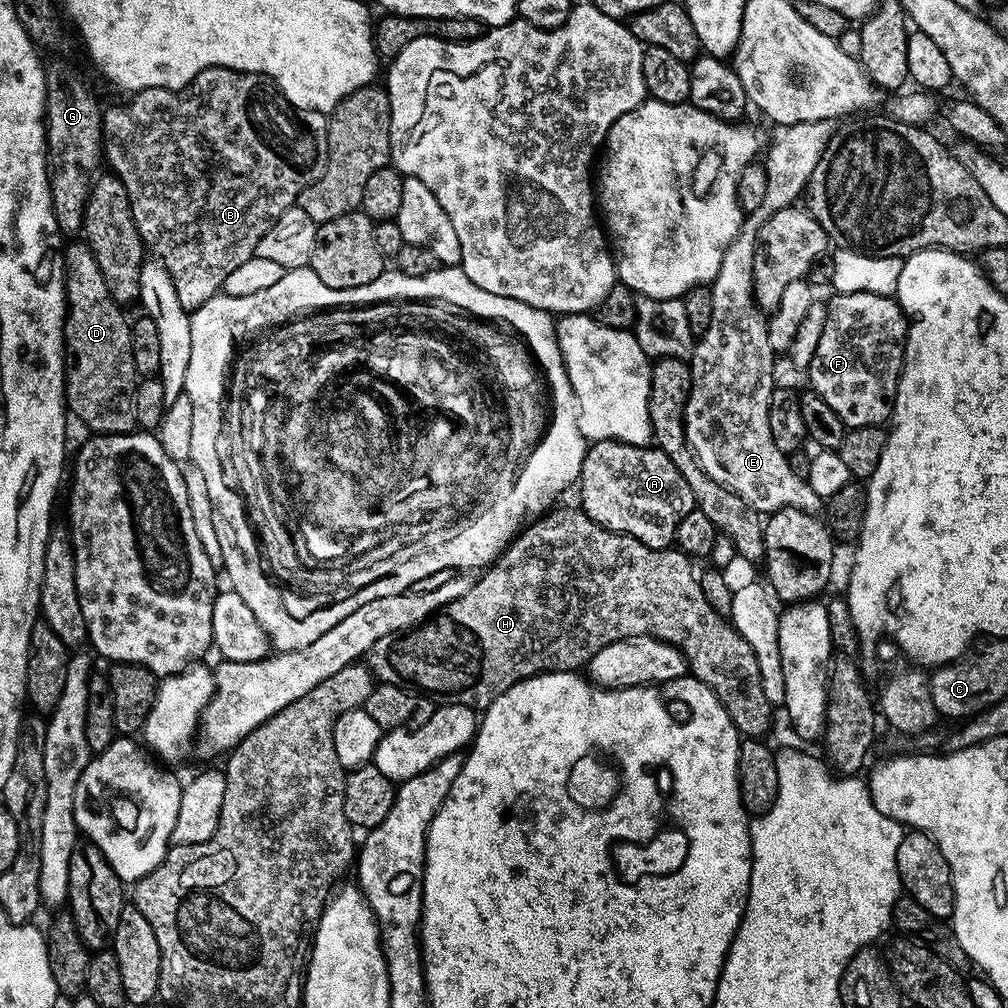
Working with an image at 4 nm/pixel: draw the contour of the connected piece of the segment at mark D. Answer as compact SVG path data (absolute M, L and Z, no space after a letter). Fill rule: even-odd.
M86 242L72 244L63 249L64 258L64 395L66 408L96 434L119 434L131 432L137 427L135 418L136 390L138 373L134 366L134 354L130 346L132 329L129 321L124 321L125 309L110 298L106 290L106 281L102 279L102 270L98 270L98 261Z

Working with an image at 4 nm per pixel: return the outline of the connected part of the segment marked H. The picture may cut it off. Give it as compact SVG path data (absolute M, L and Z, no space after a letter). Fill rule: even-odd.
M576 506L556 508L522 532L501 551L491 566L479 573L480 577L475 577L472 589L463 598L446 605L413 628L386 634L386 638L378 638L378 642L370 646L366 663L379 683L393 684L405 692L423 694L436 702L483 710L503 692L510 690L510 686L541 672L552 672L558 656L564 656L564 660L574 658L587 665L588 660L610 642L628 640L631 636L653 636L673 644L683 654L688 661L689 673L720 699L741 737L768 736L774 705L762 691L758 658L754 658L750 642L746 642L746 638L742 638L742 634L738 634L731 623L710 606L702 594L697 573L692 573L693 561L683 552L651 548L632 536L612 532L596 524ZM618 590L620 594L636 594L636 616L642 618L636 620L636 624L626 620L626 616L622 618L622 614L620 618L610 614L610 598L614 598ZM600 626L606 626L604 640L598 632Z

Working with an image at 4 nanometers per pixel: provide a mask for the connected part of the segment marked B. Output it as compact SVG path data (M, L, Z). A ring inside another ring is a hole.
M207 68L197 74L185 88L143 88L129 100L132 101L125 108L105 107L103 109L102 152L112 175L119 178L122 186L126 186L126 194L132 207L132 217L138 234L144 240L145 249L155 259L163 262L174 282L178 302L182 302L184 308L191 310L202 306L210 297L217 295L223 289L226 274L230 274L230 270L238 270L242 262L255 256L262 234L266 234L266 230L274 226L278 217L299 201L302 190L306 190L306 186L322 178L322 170L326 170L328 157L328 116L322 112L296 108L281 94L276 83L268 77L260 76L257 72L235 72L233 68Z

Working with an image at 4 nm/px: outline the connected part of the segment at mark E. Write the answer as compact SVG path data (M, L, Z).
M819 120L790 124L777 131L780 133L777 134L776 141L769 146L768 157L763 157L762 160L766 170L766 198L762 198L762 206L758 206L758 210L747 213L744 223L740 225L740 233L736 235L734 242L730 242L722 258L722 266L710 285L714 315L710 317L710 326L706 334L702 334L695 341L690 357L692 389L684 407L685 441L706 475L714 482L729 488L759 514L771 514L780 508L800 508L804 512L816 514L822 508L822 500L818 494L811 489L807 479L800 477L795 468L792 468L786 453L774 446L774 438L770 434L768 411L774 387L772 375L775 374L776 368L772 365L774 353L768 337L768 321L752 294L752 267L758 230L775 212L793 207L799 201L796 199L805 195L808 180L814 174L814 166L818 166L818 158L822 158L837 127L835 120Z

